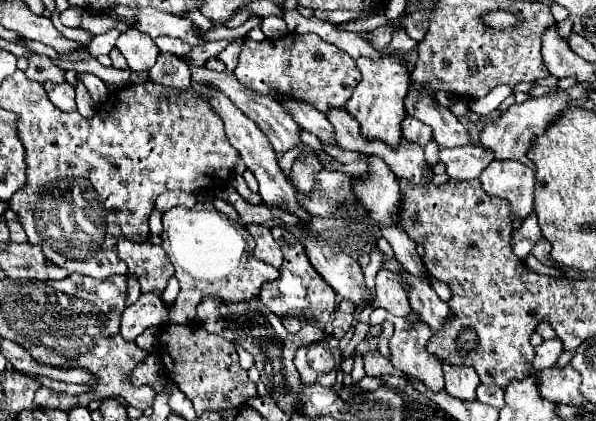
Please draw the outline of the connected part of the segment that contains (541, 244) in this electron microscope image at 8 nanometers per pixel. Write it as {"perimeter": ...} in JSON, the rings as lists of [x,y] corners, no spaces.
{"perimeter":[[[542,239],[542,241],[538,241],[536,245],[534,245],[534,249],[532,249],[532,253],[542,261],[542,263],[546,263],[546,265],[550,265],[550,243],[546,241],[546,239]]]}

